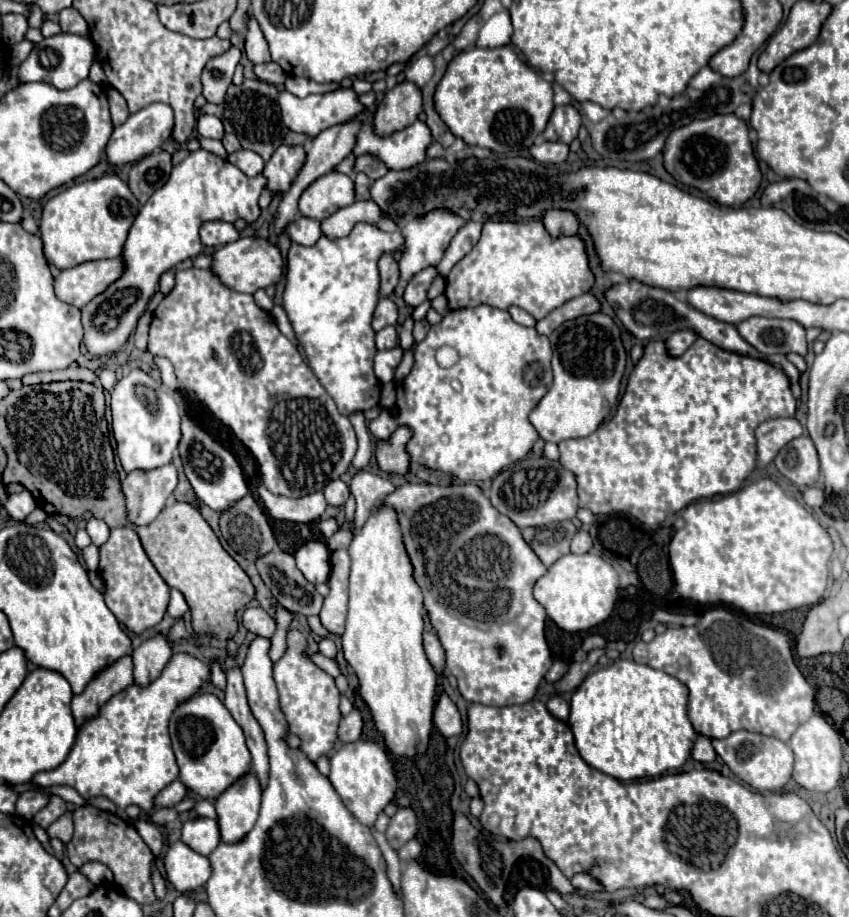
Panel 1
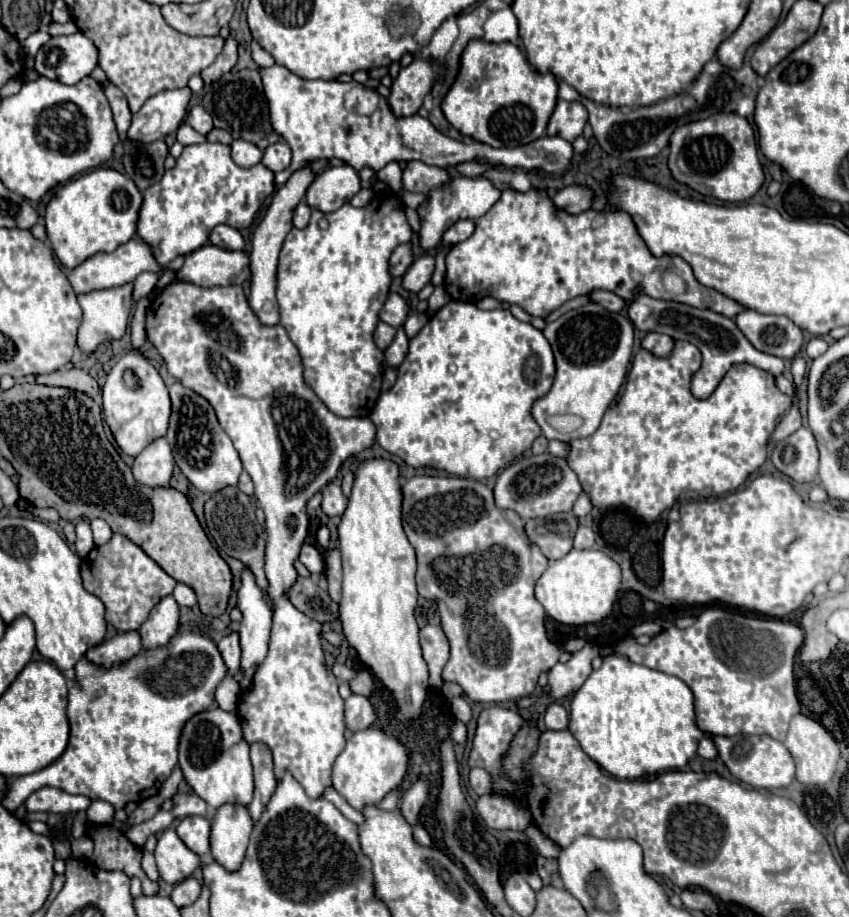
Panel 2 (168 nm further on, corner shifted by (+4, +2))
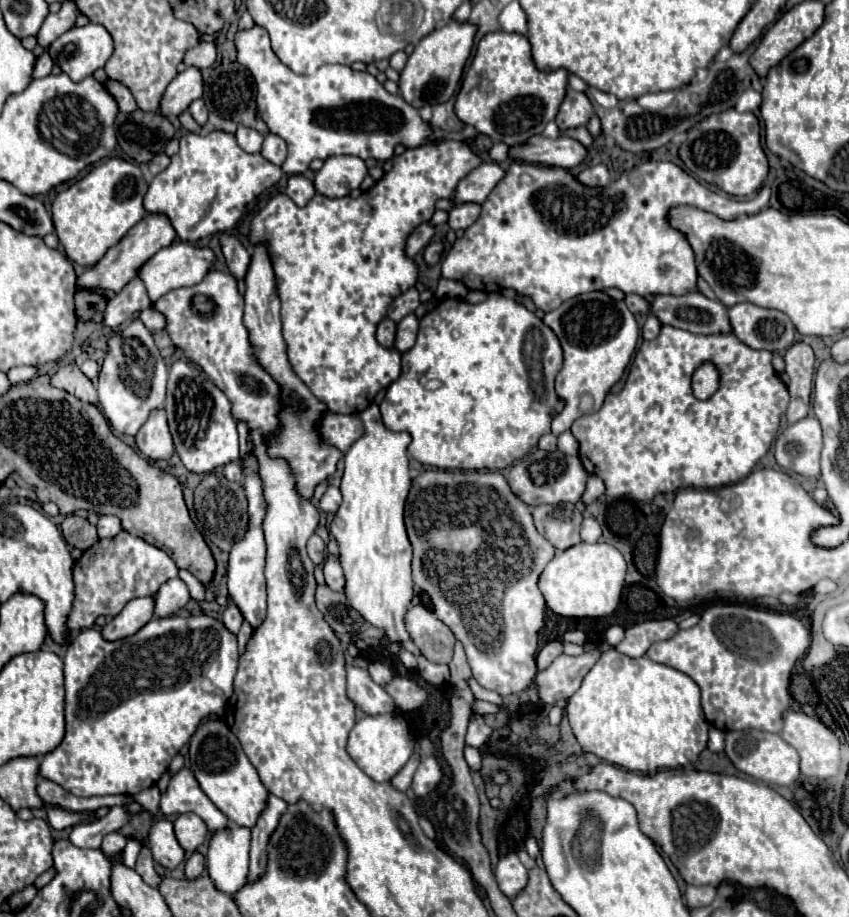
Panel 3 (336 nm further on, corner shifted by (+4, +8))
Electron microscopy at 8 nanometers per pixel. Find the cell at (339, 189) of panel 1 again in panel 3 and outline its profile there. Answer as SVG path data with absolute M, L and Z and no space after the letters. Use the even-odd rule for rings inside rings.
M328 157L324 167L314 177L314 187L324 197L346 197L352 189L358 189L368 169L358 157Z

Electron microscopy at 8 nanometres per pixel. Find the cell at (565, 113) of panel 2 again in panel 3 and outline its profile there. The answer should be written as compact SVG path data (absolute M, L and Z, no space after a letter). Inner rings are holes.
M568 91L556 115L556 125L560 131L568 131L568 129L586 125L590 115L592 115L592 105L588 97L584 93Z

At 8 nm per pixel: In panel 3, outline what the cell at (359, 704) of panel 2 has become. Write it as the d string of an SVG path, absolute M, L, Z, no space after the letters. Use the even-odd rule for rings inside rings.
M348 667L348 697L366 715L384 715L394 711L394 699L376 685L368 671L358 667Z

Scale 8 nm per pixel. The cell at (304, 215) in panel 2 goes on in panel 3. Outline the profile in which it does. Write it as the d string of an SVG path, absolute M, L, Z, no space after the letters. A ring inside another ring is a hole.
M292 175L286 187L286 195L298 205L298 207L306 207L306 203L316 195L316 189L312 185L310 179L302 177L302 175Z

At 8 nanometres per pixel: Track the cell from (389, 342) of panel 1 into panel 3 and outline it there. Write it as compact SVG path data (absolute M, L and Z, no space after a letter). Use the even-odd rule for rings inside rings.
M382 319L380 325L378 325L378 331L376 331L376 339L380 345L384 347L392 347L394 343L394 335L396 335L396 323L392 319Z

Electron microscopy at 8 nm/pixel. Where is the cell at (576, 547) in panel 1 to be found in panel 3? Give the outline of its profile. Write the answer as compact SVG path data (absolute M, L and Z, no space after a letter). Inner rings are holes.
M586 515L584 521L582 521L582 529L580 529L582 541L584 541L584 543L596 543L596 541L600 539L600 535L602 535L602 529L600 529L600 525L596 523L596 519L590 517L590 515Z

